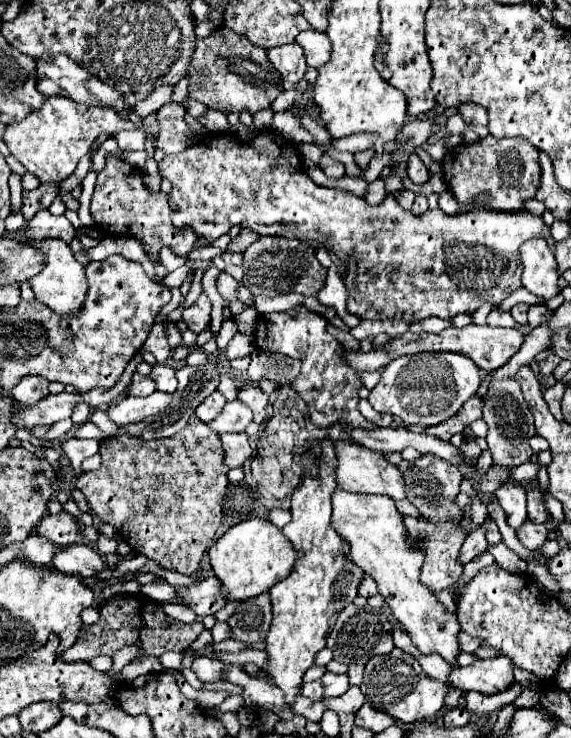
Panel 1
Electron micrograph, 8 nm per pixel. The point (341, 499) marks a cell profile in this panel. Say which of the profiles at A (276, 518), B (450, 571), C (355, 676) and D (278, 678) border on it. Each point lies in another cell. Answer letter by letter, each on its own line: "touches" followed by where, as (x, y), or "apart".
A: apart
B: touches (423, 557)
C: apart
D: touches (341, 536)

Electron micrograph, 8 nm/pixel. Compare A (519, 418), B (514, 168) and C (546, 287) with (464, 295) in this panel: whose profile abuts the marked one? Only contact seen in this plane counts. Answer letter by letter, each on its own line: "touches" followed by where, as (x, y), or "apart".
A: apart
B: touches (502, 211)
C: touches (519, 255)

